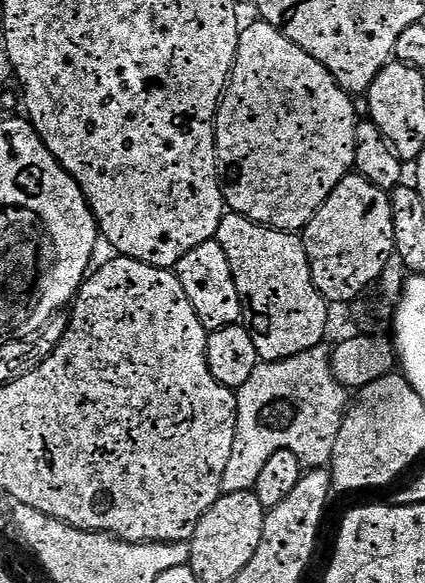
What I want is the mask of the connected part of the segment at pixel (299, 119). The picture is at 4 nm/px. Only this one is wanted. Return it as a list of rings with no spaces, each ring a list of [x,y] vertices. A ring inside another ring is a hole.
[[[256,20],[252,26],[244,25],[239,32],[237,44],[237,56],[235,66],[231,70],[231,80],[227,84],[227,93],[223,95],[223,101],[219,104],[219,114],[215,117],[215,147],[219,149],[219,164],[225,175],[223,188],[223,200],[226,209],[232,214],[240,214],[249,220],[253,220],[262,226],[268,226],[274,230],[290,230],[302,232],[311,223],[315,214],[322,208],[332,192],[341,184],[341,180],[355,170],[355,141],[357,140],[357,128],[361,121],[360,115],[355,115],[356,99],[348,94],[334,75],[325,68],[305,48],[301,48],[289,36],[285,36],[273,24]]]

